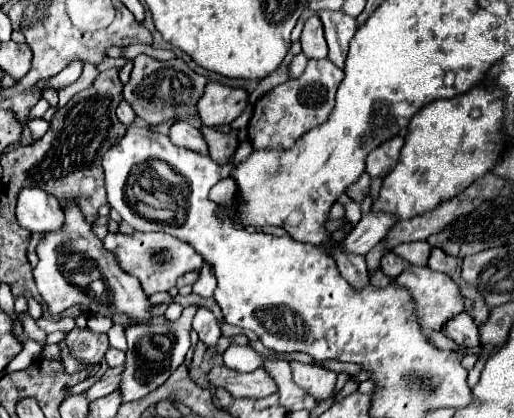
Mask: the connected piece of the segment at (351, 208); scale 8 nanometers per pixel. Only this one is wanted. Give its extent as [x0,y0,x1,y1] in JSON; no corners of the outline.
[338,195,362,226]

